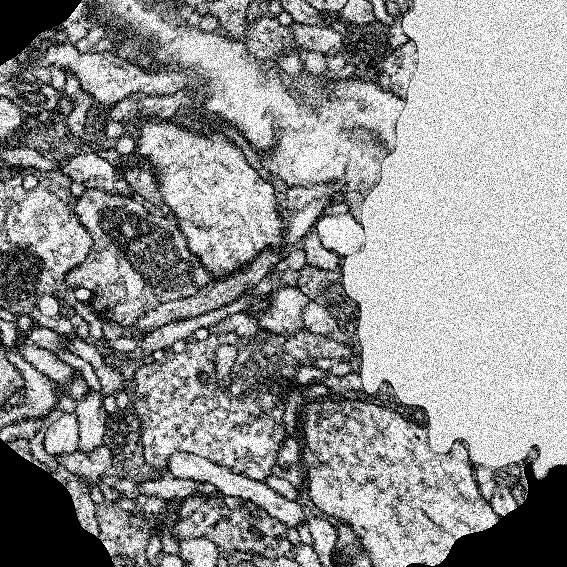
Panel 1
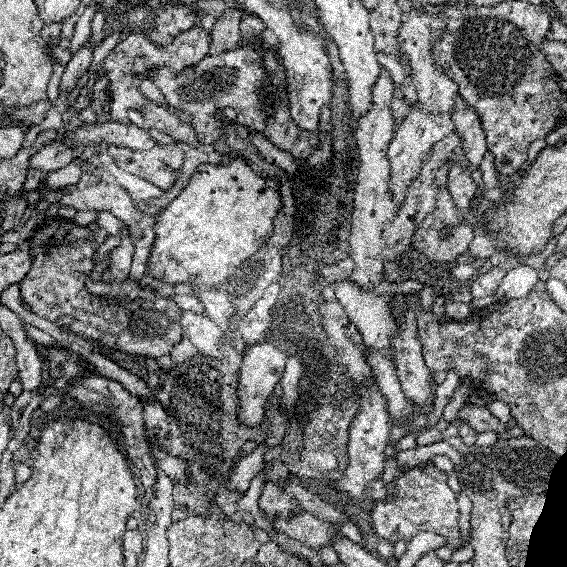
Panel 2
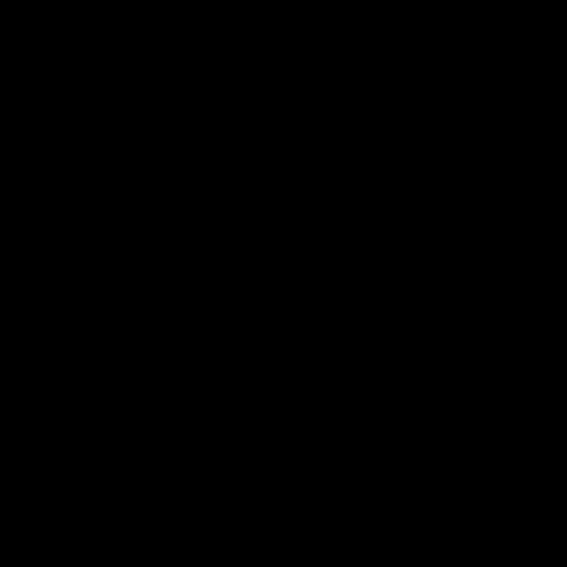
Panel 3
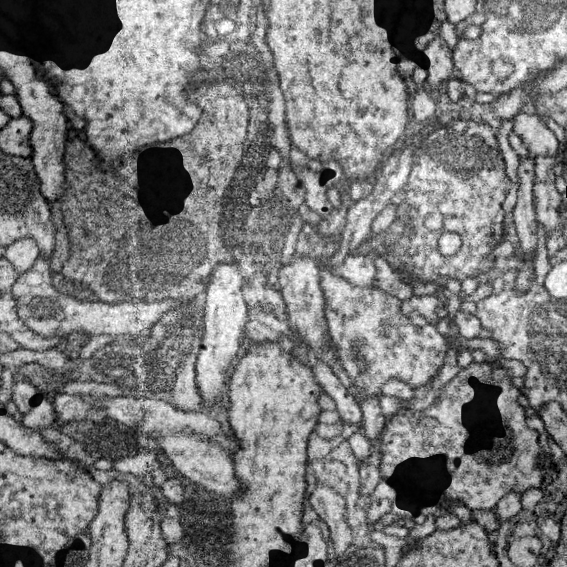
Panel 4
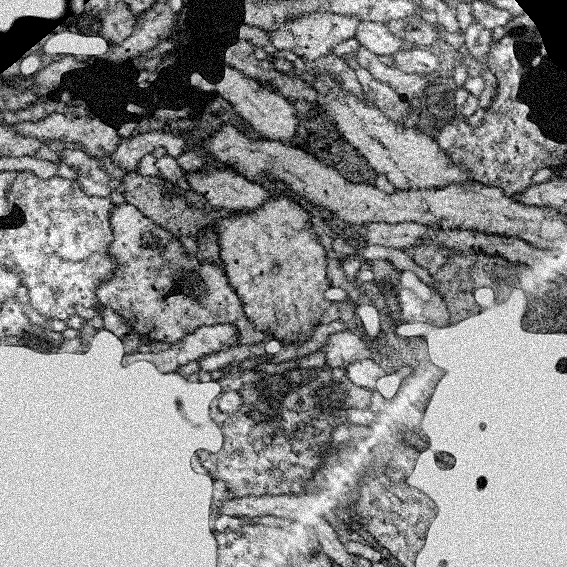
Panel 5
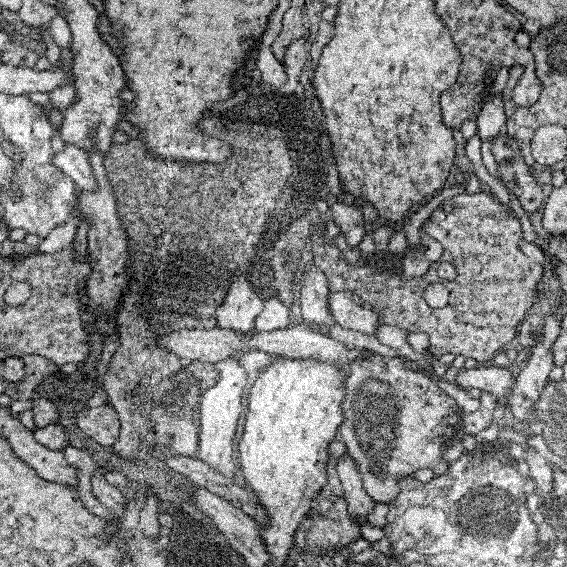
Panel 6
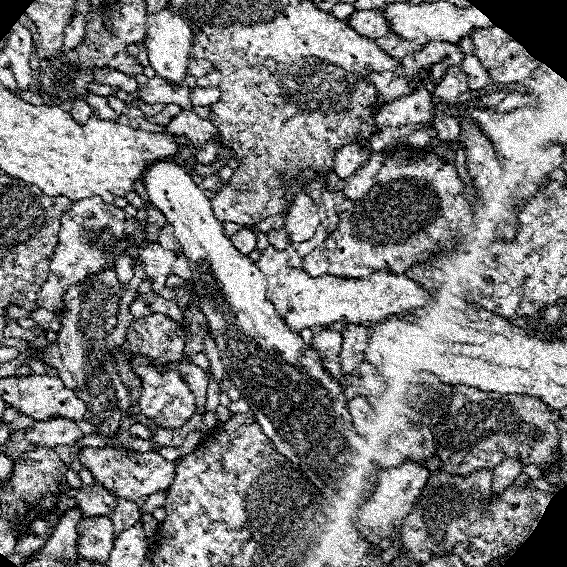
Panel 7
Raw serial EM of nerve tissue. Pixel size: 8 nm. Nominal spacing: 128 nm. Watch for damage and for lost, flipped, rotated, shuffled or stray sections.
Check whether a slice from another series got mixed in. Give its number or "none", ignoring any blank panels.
7

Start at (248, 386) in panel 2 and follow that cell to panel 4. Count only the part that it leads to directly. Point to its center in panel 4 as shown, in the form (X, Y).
(225, 314)

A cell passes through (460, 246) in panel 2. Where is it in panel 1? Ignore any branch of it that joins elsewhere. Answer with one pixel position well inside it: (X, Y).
(297, 8)

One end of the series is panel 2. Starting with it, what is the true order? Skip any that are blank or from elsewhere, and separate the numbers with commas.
2, 5, 1, 6, 4

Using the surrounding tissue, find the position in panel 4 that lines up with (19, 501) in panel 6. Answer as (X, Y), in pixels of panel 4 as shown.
(25, 495)

